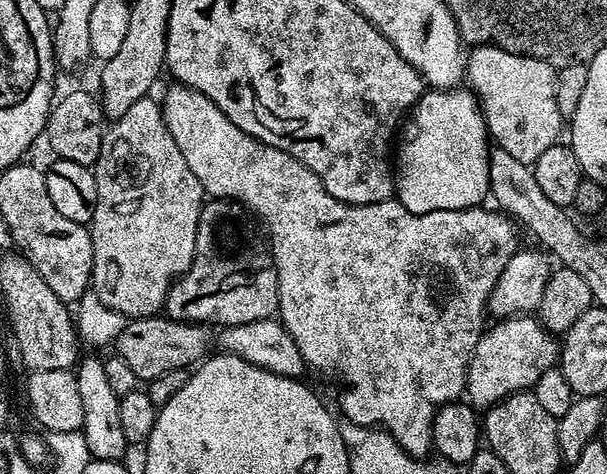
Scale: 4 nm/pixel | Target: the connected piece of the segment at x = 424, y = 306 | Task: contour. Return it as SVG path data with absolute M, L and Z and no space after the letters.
M171 83L166 92L166 100L161 101L164 122L168 126L168 134L180 146L180 154L184 154L184 162L192 169L192 174L202 184L202 191L207 197L233 200L242 205L247 213L255 212L262 216L262 224L266 227L270 253L274 255L274 265L278 271L278 310L281 324L286 327L290 337L302 354L302 359L318 372L335 372L342 379L342 412L351 424L363 424L366 428L375 426L383 432L390 433L394 441L402 447L409 456L426 458L431 455L434 443L434 416L438 409L452 400L459 399L466 391L466 375L471 358L474 357L476 346L480 342L484 329L488 324L488 309L492 286L496 286L496 278L504 274L504 266L512 254L520 250L518 244L519 225L510 216L501 211L489 212L486 206L477 208L461 208L460 210L432 210L428 214L412 214L398 199L391 198L375 204L345 204L332 194L312 174L312 170L305 168L296 158L292 158L284 150L261 144L254 136L249 136L240 126L232 123L212 102L195 88L187 88L184 84Z

